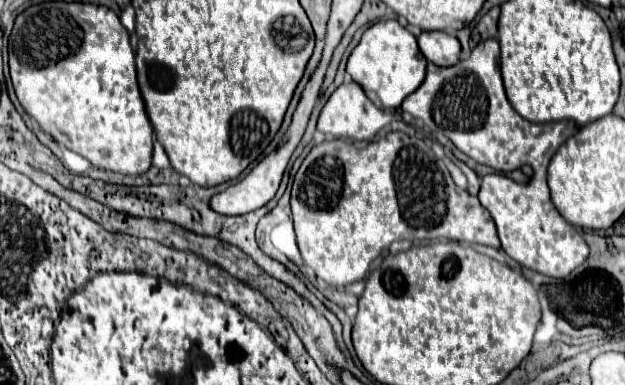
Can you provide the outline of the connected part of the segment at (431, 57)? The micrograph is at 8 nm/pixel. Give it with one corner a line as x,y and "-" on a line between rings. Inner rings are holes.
423,31
419,35
419,49
427,57
427,61
449,67
459,61
461,53
461,43
455,35
445,33
445,31

